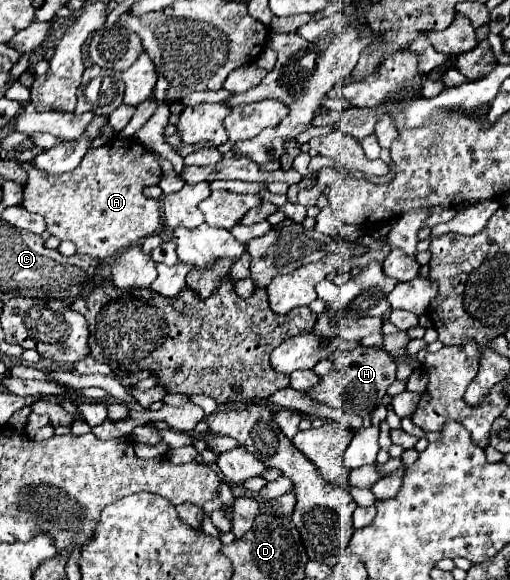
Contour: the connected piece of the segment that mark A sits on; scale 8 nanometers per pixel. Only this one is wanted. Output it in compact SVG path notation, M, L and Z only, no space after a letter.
M133 137L115 139L97 149L89 149L75 171L59 177L47 177L41 171L35 173L35 167L29 163L21 167L29 175L23 191L23 207L43 215L47 231L61 241L73 241L77 253L105 261L141 243L159 227L161 201L147 199L141 193L143 187L155 185L161 179L157 153L147 151L141 143L133 141Z

